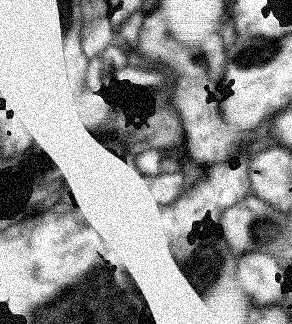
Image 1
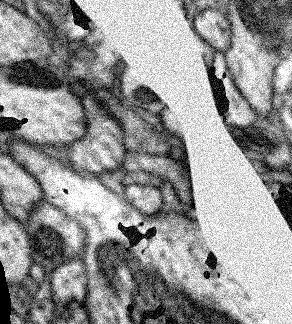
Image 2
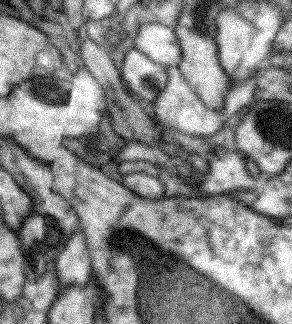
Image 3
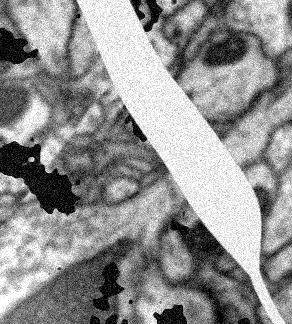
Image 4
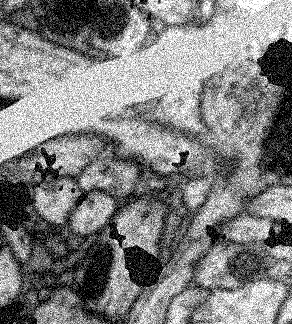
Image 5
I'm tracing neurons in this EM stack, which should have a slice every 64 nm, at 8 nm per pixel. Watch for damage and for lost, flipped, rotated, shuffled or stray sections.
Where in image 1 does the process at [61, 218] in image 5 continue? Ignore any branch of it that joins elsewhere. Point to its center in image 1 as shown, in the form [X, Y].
[89, 40]

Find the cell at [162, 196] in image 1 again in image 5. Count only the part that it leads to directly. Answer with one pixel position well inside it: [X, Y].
[196, 191]

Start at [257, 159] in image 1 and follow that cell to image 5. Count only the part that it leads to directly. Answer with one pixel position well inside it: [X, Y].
[177, 321]

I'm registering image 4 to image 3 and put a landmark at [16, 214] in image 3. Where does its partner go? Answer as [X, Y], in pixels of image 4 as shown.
[275, 166]

